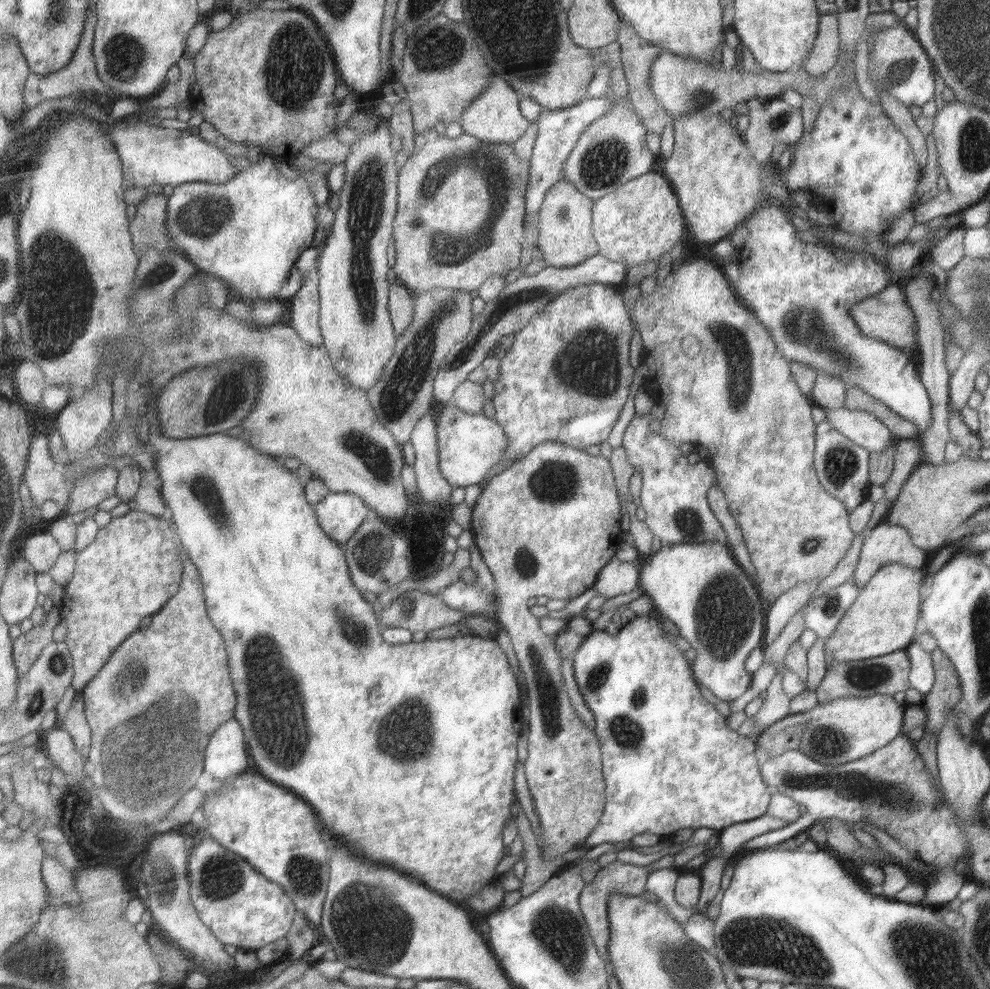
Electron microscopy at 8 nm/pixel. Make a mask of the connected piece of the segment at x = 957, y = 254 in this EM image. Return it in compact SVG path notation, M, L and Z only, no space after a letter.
M959 225L951 228L949 234L942 240L936 242L934 247L928 251L930 256L936 264L945 272L952 270L966 252L964 252L964 235L965 229Z

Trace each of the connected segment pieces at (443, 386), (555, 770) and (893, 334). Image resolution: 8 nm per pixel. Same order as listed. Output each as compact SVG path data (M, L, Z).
M596 254L578 266L566 268L549 266L540 274L532 276L525 274L524 277L519 277L510 283L498 298L487 302L485 310L475 318L470 336L458 343L450 352L449 358L446 358L436 378L436 400L445 405L453 403L458 387L462 386L470 375L482 366L482 362L495 352L500 340L504 340L504 336L516 335L524 330L526 325L532 321L532 317L546 308L550 301L558 298L558 295L578 286L598 283L620 284L626 278L626 272L626 264L610 261Z
M551 440L540 444L527 458L516 461L496 475L473 507L472 532L498 581L502 598L498 623L512 637L520 668L526 673L525 686L531 699L532 717L529 757L525 767L542 817L544 844L539 842L539 846L546 860L562 858L570 850L584 847L606 810L607 785L599 737L592 728L588 728L588 722L572 703L572 694L564 678L564 658L552 635L542 631L540 617L532 614L530 600L534 596L547 596L549 600L568 603L594 586L599 573L611 562L620 544L620 500L608 459L602 455L592 456L585 449L573 448L562 441Z
M896 283L886 286L882 292L874 294L874 296L868 296L868 298L856 302L850 308L850 315L866 336L874 337L874 339L901 349L916 351L919 348L916 315L912 311L912 307L908 305L906 293Z

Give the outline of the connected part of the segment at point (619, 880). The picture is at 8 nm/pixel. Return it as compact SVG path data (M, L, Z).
M614 861L606 868L600 869L591 883L586 884L584 888L583 898L583 912L587 917L589 928L591 929L592 941L595 942L596 948L599 949L600 956L604 960L608 960L607 970L613 972L609 956L608 944L610 943L610 924L608 919L608 904L612 894L624 894L627 896L641 896L645 891L645 884L649 876L646 866L638 866L632 864L622 863L621 861Z

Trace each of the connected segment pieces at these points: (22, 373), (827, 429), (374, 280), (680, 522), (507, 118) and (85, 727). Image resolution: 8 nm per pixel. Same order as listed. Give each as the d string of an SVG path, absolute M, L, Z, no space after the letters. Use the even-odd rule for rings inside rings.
M24 359L18 366L14 379L19 396L22 396L26 402L32 402L32 404L43 402L46 386L50 382L42 366Z
M825 419L817 425L814 456L816 474L826 492L846 505L848 514L869 498L872 486L869 480L870 454L865 447L855 444L833 428L830 421Z
M382 120L374 132L367 132L362 140L352 144L346 160L346 179L340 191L340 210L336 225L327 236L327 247L320 262L321 325L325 345L336 368L354 386L370 391L382 378L386 366L394 358L399 344L391 313L391 292L394 270L395 223L399 216L400 175L398 152L394 150L394 133L390 121Z
M636 415L630 422L624 434L623 448L629 462L636 471L642 472L642 494L637 504L644 507L646 516L645 524L653 536L658 536L663 544L692 544L692 542L720 542L727 544L726 531L718 521L708 503L707 493L712 486L717 485L716 469L708 462L690 465L687 455L681 452L680 446L668 443L659 433L654 433L649 428L650 415Z
M494 76L487 90L476 101L468 105L468 109L464 111L462 121L465 131L480 137L482 141L516 144L533 125L533 122L530 122L522 112L523 98L518 90L508 83L508 80L500 76Z
M80 691L74 702L74 708L67 712L63 728L72 733L76 745L78 745L78 751L84 753L88 757L88 762L91 762L94 733L88 720L88 705L86 705L84 691Z

